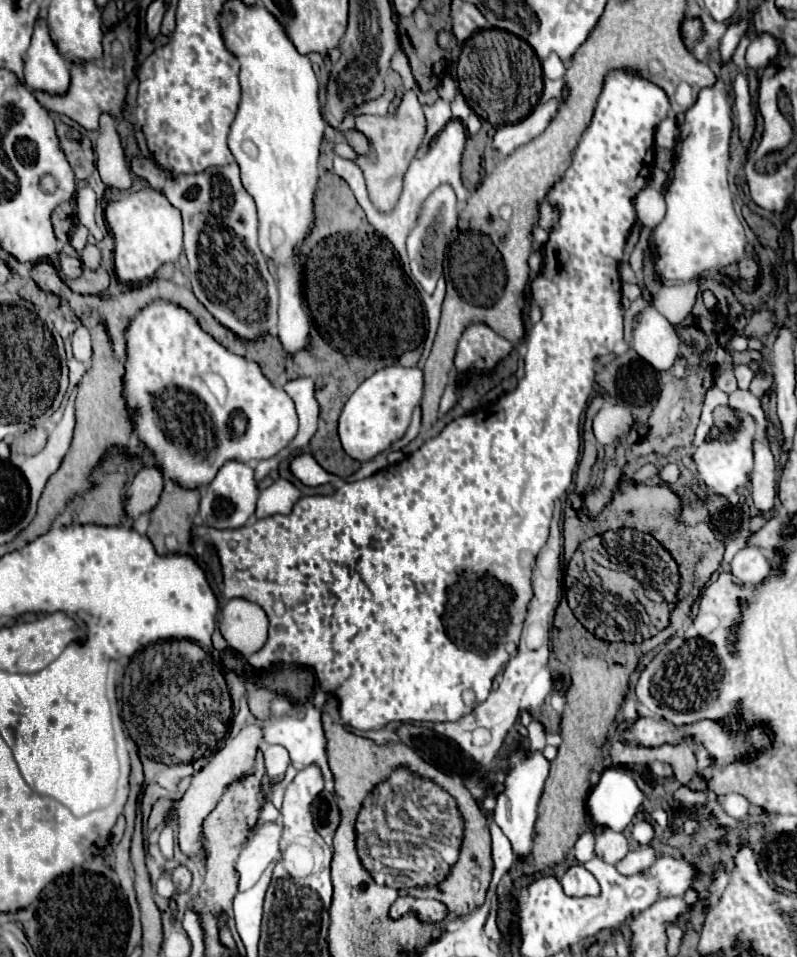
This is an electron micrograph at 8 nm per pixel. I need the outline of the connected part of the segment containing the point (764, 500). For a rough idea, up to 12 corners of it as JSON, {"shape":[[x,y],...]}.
{"shape":[[765,438],[753,442],[749,478],[761,512],[775,506],[777,466]]}

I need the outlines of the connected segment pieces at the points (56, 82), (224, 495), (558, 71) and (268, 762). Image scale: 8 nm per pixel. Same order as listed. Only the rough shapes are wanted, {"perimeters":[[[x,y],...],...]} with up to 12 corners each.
{"perimeters":[[[45,20],[35,22],[25,56],[31,90],[69,90],[69,64]],[[221,466],[201,496],[205,526],[241,528],[259,498],[255,470]],[[557,54],[543,62],[547,78],[557,80],[565,74],[565,66]],[[283,746],[265,748],[265,768],[271,784],[285,778],[289,754]]]}

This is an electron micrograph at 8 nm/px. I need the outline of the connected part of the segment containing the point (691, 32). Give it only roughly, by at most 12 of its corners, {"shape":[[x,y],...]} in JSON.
{"shape":[[685,12],[679,34],[693,52],[705,36],[701,18]]}

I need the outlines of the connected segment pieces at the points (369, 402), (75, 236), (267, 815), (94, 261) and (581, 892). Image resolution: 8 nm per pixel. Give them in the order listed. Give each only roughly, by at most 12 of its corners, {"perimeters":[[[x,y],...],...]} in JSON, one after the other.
{"perimeters":[[[421,368],[367,378],[339,416],[343,450],[367,462],[399,440]],[[77,224],[71,232],[71,246],[81,252],[89,230]],[[267,792],[261,820],[275,822],[279,810],[271,802],[271,792]],[[95,244],[85,246],[81,262],[87,268],[99,268],[101,252]],[[573,866],[561,878],[569,896],[597,896],[599,882],[585,866]]]}

